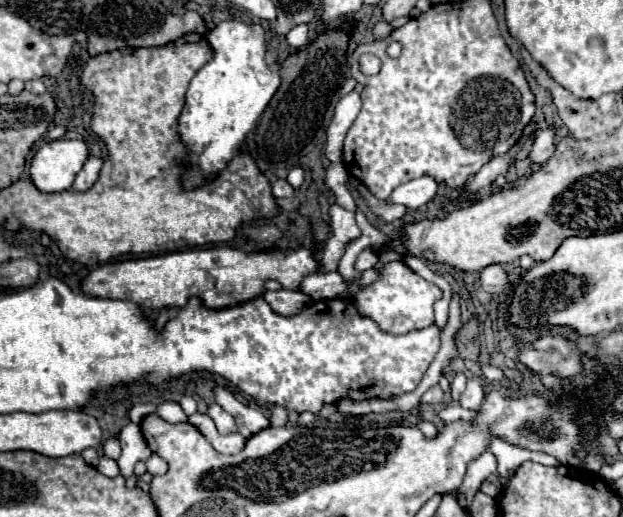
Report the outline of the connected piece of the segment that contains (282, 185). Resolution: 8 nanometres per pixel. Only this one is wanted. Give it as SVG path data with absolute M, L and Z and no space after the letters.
M278 180L272 186L272 194L274 194L274 198L290 198L294 194L294 190L292 190L292 186L286 180Z

